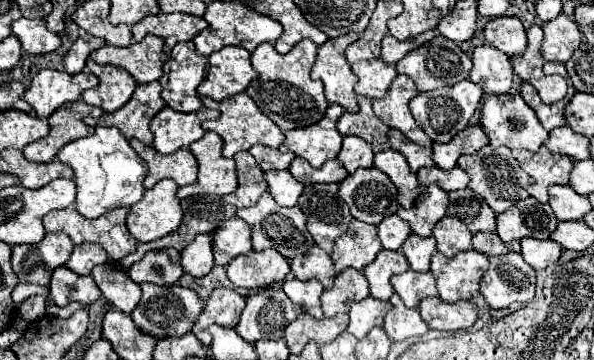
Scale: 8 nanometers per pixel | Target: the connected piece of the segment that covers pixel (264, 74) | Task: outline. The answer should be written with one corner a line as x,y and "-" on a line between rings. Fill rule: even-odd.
301,39
287,55
277,53
273,43
261,43
251,53
251,63
253,63
253,69
257,71
257,79
249,83
245,93
283,131
297,129
297,127
309,127
317,123
327,109
327,99
323,95
323,83
313,81
309,77
311,67
315,63
315,55
317,55
317,45
311,39

